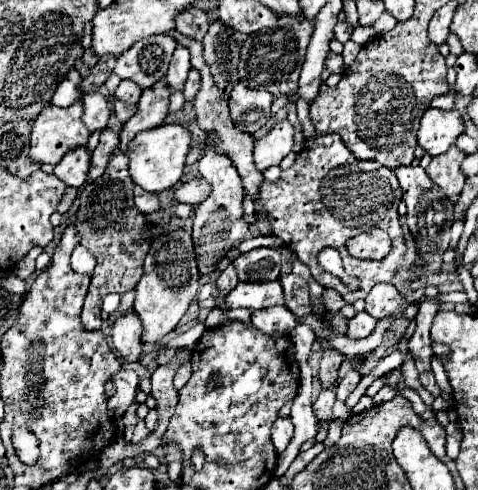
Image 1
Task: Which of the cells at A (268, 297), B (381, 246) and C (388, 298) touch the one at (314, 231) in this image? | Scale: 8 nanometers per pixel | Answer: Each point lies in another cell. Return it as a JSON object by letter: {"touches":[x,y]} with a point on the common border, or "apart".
{"A":"apart","B":{"touches":[367,230]},"C":{"touches":[374,285]}}

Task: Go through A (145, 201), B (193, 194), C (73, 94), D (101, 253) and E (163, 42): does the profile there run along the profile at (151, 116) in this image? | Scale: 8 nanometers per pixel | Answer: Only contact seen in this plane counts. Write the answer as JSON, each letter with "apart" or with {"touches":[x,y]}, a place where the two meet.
{"A":"apart","B":"apart","C":"apart","D":{"touches":[118,153]},"E":{"touches":[153,85]}}

